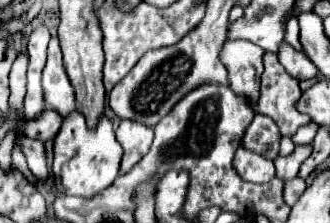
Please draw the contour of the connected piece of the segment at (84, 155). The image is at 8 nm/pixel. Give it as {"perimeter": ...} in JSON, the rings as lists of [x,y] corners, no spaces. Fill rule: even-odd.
{"perimeter":[[[73,110],[65,116],[63,128],[55,138],[55,160],[53,160],[53,176],[57,188],[63,194],[71,196],[95,196],[97,192],[111,186],[119,174],[119,162],[123,156],[123,148],[115,138],[113,122],[107,116],[99,116],[97,128],[89,128],[81,110]]]}

